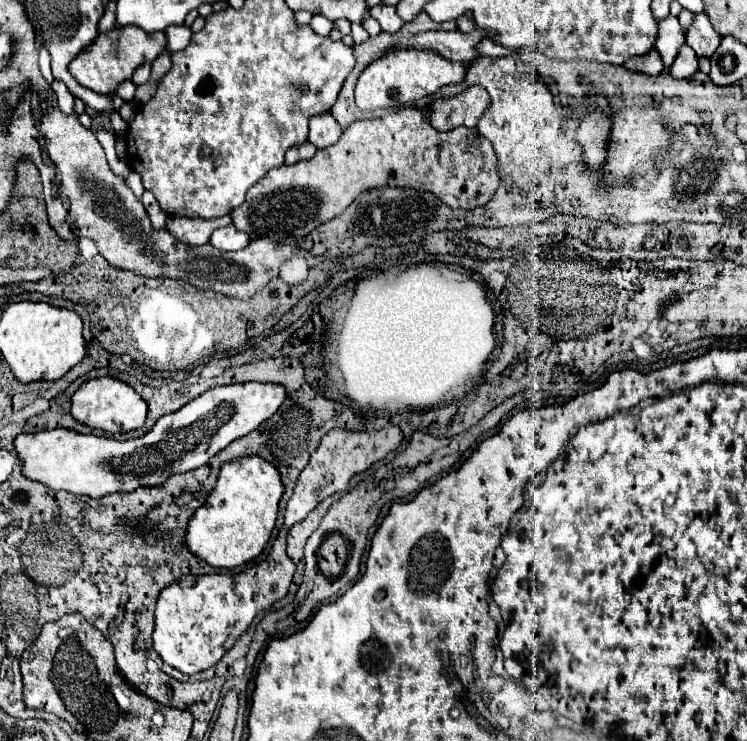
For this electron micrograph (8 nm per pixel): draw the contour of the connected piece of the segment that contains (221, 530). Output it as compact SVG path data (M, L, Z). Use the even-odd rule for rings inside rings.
M259 455L237 457L221 465L219 479L207 503L201 505L187 527L187 547L213 567L239 567L261 555L277 521L279 499L283 497L281 473Z

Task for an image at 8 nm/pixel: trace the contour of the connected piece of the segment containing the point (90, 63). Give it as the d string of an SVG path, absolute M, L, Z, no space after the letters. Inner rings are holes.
M125 25L125 27L115 27L107 33L99 33L97 39L77 55L69 63L71 75L87 89L93 89L97 93L113 93L117 91L119 83L125 79L131 79L135 69L143 65L145 61L153 61L159 53L165 51L165 33L163 31L141 31L141 27Z

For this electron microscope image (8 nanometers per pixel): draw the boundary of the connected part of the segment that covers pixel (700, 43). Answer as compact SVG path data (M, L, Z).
M697 13L693 27L687 31L687 45L699 55L699 57L711 57L713 51L721 45L721 35L713 29L709 17L705 13Z

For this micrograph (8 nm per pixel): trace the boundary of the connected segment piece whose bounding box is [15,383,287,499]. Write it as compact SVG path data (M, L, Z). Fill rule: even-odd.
M239 383L205 391L175 413L163 415L155 427L139 439L115 441L97 435L81 435L69 429L21 433L15 437L15 453L23 463L23 475L47 485L51 491L67 491L99 499L117 491L163 485L175 473L187 473L205 465L215 453L235 439L255 431L287 399L287 389L277 383Z

